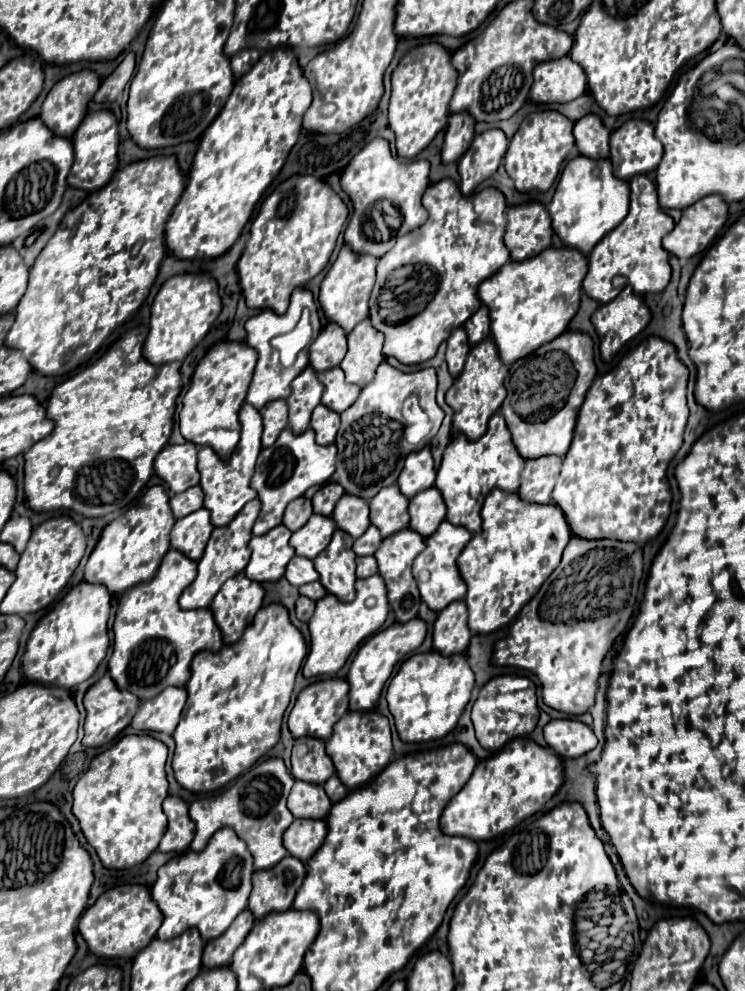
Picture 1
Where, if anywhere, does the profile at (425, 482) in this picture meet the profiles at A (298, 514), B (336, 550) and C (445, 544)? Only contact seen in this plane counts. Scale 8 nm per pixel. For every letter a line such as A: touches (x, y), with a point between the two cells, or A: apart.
A: apart
B: apart
C: apart

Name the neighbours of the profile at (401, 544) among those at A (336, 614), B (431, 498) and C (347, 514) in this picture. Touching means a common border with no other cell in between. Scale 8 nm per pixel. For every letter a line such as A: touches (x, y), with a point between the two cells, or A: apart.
A: touches (386, 590)
B: touches (417, 532)
C: apart

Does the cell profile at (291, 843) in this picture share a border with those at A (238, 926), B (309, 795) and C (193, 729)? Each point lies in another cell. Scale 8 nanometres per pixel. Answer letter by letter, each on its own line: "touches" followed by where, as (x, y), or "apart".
A: apart
B: touches (309, 818)
C: apart

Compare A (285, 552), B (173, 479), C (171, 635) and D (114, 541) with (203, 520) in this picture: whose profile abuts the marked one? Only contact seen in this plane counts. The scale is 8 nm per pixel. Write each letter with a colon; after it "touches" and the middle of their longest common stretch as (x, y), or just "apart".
A: apart
B: apart
C: touches (183, 553)
D: touches (170, 533)

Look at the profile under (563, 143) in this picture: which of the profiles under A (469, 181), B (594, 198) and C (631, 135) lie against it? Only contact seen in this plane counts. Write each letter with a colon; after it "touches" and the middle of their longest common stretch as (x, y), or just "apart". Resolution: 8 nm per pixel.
A: touches (506, 150)
B: touches (562, 166)
C: apart

